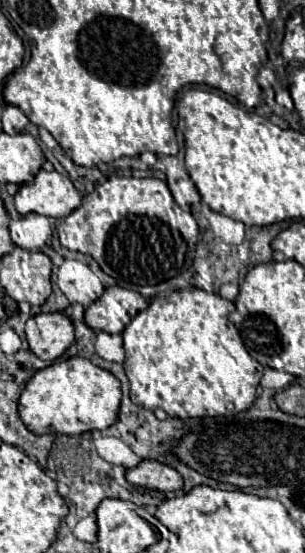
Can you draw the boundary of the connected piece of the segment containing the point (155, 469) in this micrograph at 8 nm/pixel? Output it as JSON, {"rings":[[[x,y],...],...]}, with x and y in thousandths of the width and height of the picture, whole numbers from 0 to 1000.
{"rings":[[[469,830],[449,844],[416,848],[410,866],[430,877],[515,888],[587,888],[600,881],[593,859],[561,841],[502,830]]]}

